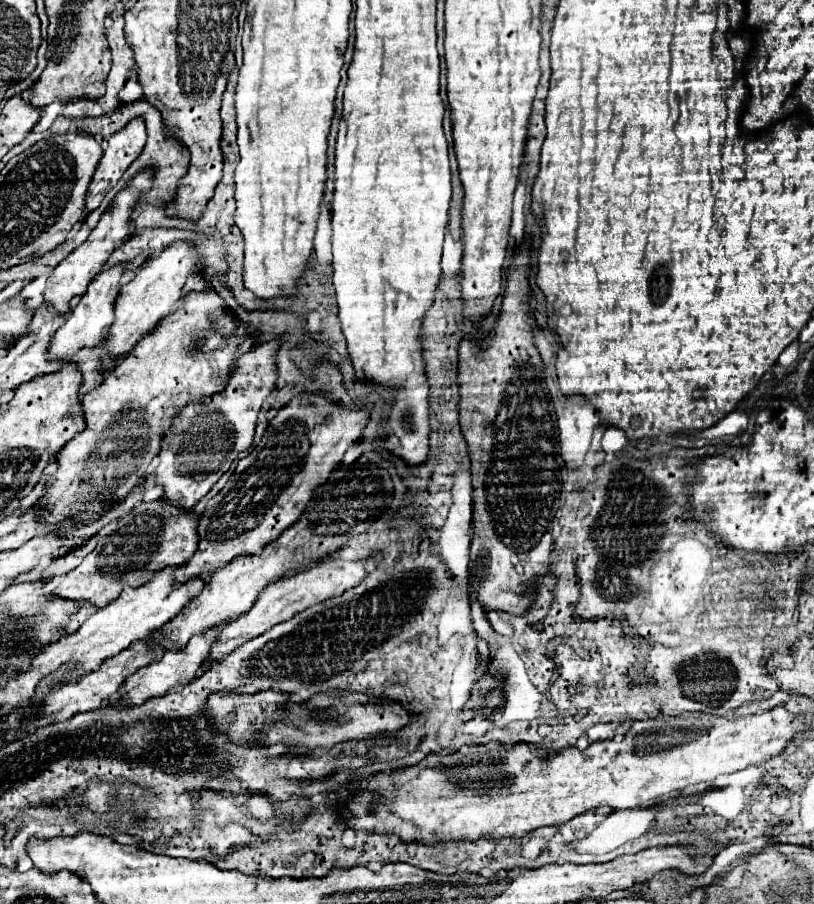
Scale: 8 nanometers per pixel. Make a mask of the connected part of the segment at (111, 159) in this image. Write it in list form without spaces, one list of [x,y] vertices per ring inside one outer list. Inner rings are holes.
[[[130,119],[122,131],[108,139],[108,149],[98,163],[94,179],[86,195],[86,209],[92,211],[100,205],[104,195],[116,185],[128,165],[142,153],[146,143],[146,125],[142,119]]]

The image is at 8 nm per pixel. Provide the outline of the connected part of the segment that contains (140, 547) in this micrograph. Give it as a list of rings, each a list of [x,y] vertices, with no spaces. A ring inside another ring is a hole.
[[[164,499],[140,503],[116,523],[118,529],[106,535],[74,571],[50,579],[46,591],[56,597],[78,599],[104,607],[118,599],[124,587],[140,587],[160,569],[168,565],[184,565],[198,549],[198,519],[200,515],[194,511],[170,507]]]

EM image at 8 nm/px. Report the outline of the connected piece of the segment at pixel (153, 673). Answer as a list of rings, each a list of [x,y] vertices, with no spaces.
[[[214,627],[214,631],[206,631],[206,635],[196,635],[194,639],[190,639],[190,643],[182,651],[166,651],[160,661],[152,661],[150,665],[138,669],[122,685],[124,699],[128,703],[140,705],[140,703],[144,703],[150,697],[160,697],[166,691],[172,691],[178,685],[194,679],[198,675],[198,671],[204,671],[204,667],[210,665],[210,647],[214,645],[214,639],[218,639],[220,631],[222,631],[222,627]]]

